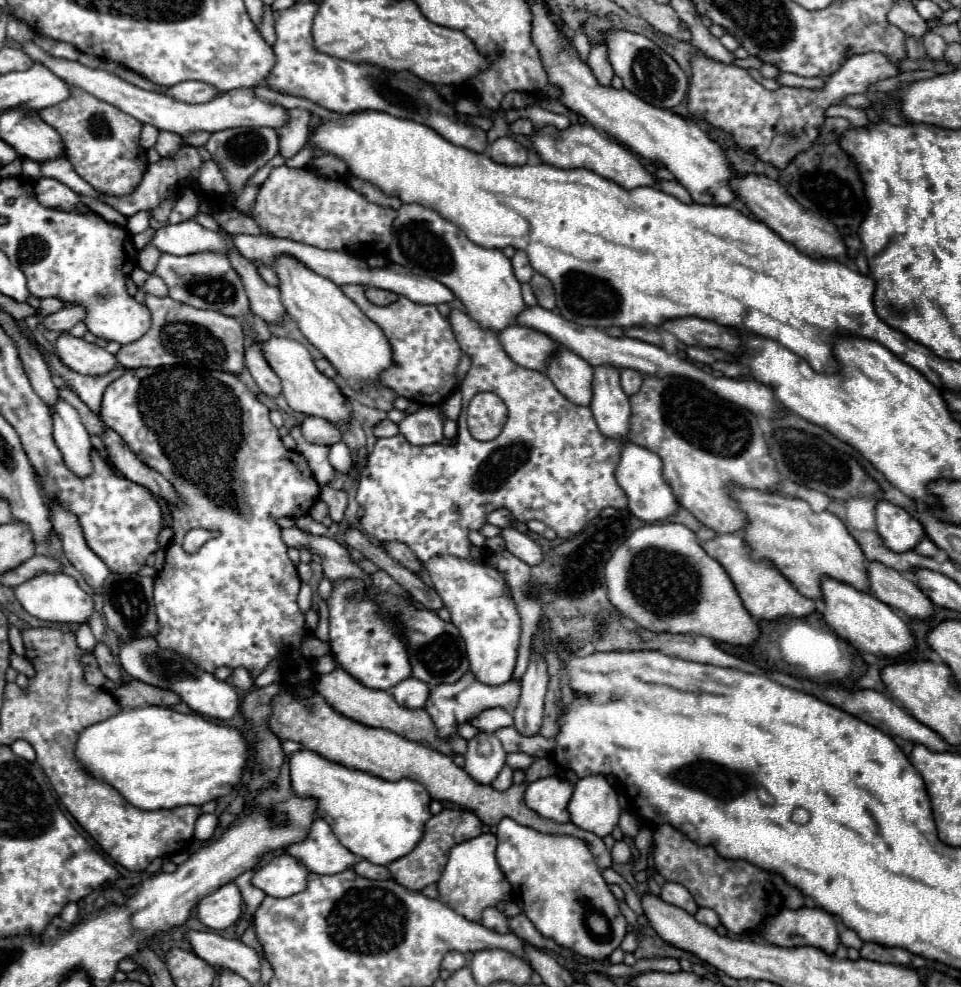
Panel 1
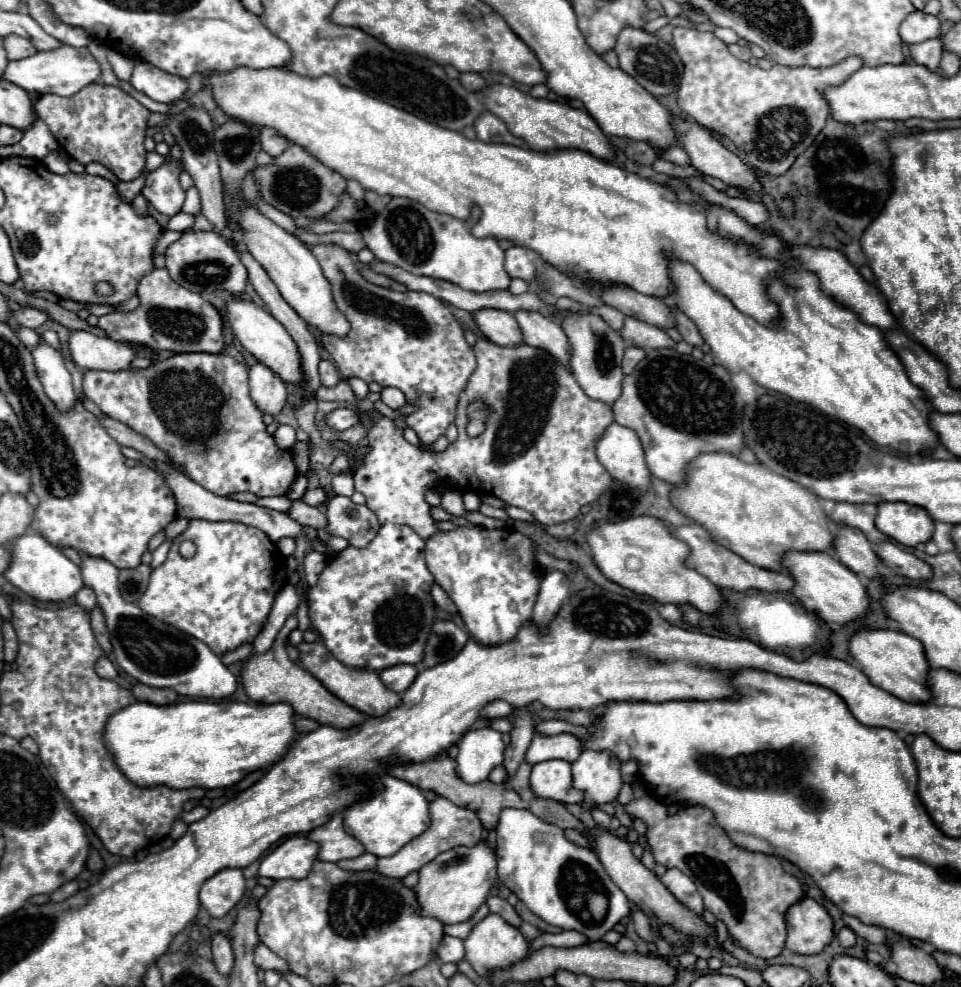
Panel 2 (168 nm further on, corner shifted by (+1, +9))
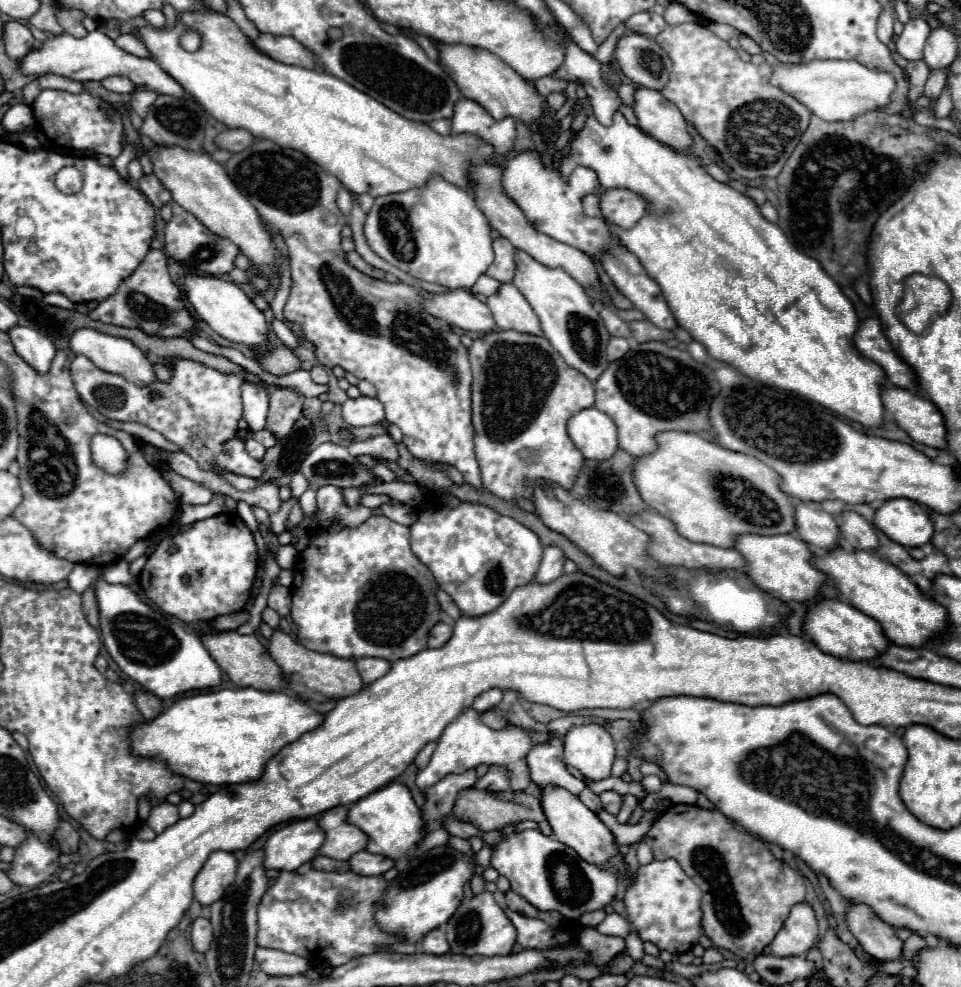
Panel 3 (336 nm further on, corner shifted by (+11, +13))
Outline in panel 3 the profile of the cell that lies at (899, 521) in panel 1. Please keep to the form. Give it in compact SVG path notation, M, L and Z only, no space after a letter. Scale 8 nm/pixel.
M888 499L876 509L874 525L904 547L922 547L932 539L934 525L924 507L912 499Z

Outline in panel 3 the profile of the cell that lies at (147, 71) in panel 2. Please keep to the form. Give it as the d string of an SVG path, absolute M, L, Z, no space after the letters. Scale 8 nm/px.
M108 77L108 79L102 79L100 83L114 93L134 93L138 89L136 83L132 83L128 77Z

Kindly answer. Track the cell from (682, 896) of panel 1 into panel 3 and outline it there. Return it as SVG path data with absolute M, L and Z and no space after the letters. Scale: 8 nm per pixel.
M674 859L652 861L642 865L628 885L624 903L628 917L618 913L606 915L606 919L596 927L602 935L626 937L630 929L636 929L642 941L652 941L658 949L666 949L672 955L680 955L690 951L694 943L698 943L702 935L700 927L700 897L702 891L684 875L682 867Z

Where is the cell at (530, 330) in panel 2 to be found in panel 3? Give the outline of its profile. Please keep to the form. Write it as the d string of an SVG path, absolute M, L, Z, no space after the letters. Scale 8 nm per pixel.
M504 283L498 293L486 299L486 303L500 329L510 329L528 335L542 335L542 327L536 313L532 311L524 295L516 291L514 285Z

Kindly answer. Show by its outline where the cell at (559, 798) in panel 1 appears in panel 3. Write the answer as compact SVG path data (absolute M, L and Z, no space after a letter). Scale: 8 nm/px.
M554 739L546 745L536 745L528 753L528 771L530 779L540 787L562 787L572 795L580 795L586 789L586 783L572 775L562 761L562 743Z

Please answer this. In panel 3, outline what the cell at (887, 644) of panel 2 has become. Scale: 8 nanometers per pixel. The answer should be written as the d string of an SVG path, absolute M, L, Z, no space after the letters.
M832 599L820 601L816 607L808 611L804 631L814 639L814 643L824 653L830 653L842 661L872 661L884 655L884 651L888 651L888 647L892 645L886 633L882 631L882 625L876 619L864 615L852 605Z

